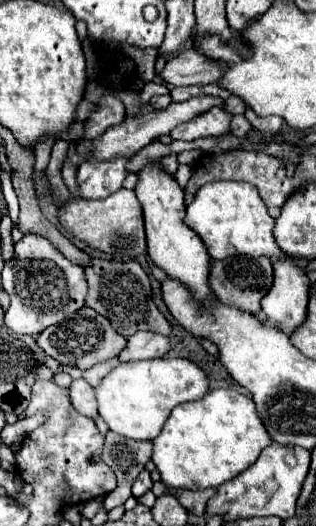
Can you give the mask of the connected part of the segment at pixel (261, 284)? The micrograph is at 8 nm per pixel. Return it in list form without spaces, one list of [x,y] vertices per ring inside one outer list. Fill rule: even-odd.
[[[230,256],[224,260],[214,260],[210,268],[210,286],[216,294],[216,298],[222,304],[236,306],[242,312],[248,312],[252,316],[258,314],[260,300],[266,296],[274,282],[274,268],[270,258],[250,258],[250,256]]]

